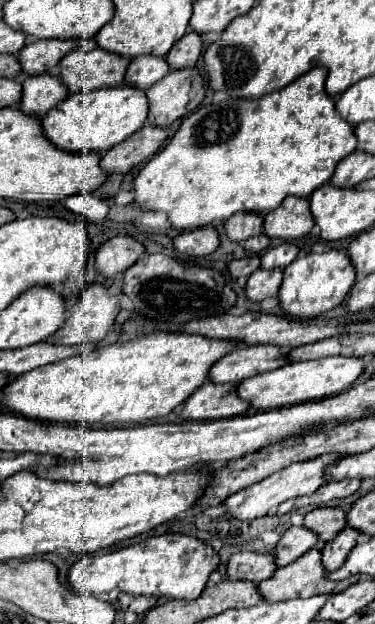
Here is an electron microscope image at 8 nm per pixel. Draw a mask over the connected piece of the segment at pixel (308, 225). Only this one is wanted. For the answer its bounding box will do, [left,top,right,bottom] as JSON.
[265,196,313,240]

